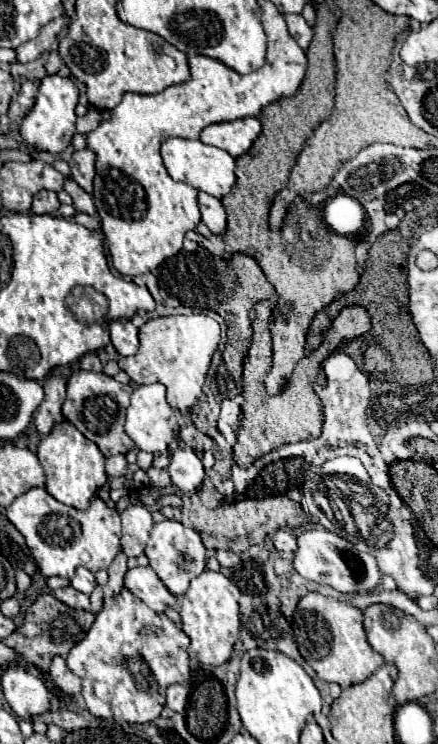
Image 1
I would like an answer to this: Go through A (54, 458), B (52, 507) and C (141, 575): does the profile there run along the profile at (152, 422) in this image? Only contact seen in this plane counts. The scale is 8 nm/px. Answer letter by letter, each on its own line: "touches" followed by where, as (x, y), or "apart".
A: apart
B: apart
C: apart

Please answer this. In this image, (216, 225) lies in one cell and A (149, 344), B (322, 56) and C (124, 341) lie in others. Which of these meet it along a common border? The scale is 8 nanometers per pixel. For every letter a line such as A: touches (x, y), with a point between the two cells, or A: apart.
A: apart
B: touches (226, 220)
C: apart

